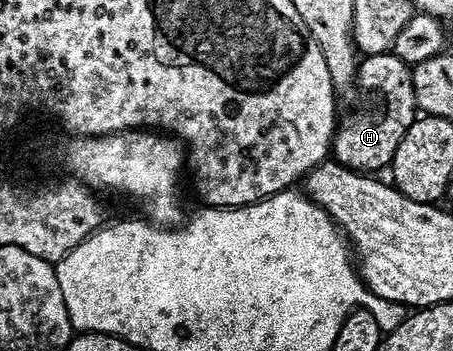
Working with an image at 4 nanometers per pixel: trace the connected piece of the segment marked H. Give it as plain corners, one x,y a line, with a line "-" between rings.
392,50
374,56
365,56
357,67
356,87
373,88
373,101
369,108
349,112
340,117
333,133
332,159
344,168
366,174
380,173
380,168
388,169
393,162
403,134
417,119
417,99
413,85
413,69
403,62

